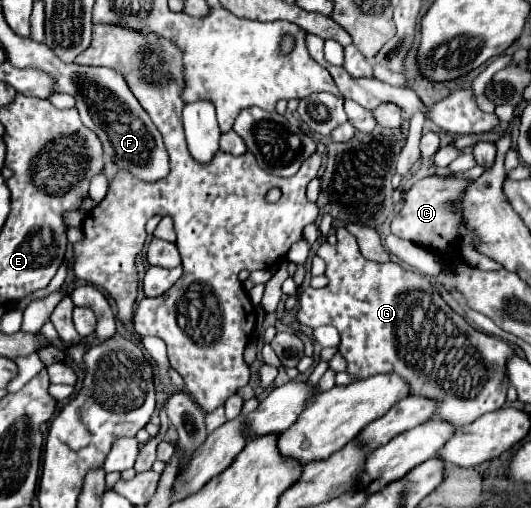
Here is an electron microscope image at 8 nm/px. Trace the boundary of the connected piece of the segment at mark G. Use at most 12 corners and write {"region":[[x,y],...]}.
{"region":[[339,227],[299,323],[455,425],[505,403],[513,349]]}

